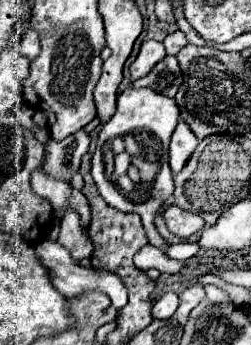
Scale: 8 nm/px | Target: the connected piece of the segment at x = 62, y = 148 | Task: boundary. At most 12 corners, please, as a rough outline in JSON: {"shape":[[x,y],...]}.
{"shape":[[83,130],[49,138],[45,172],[71,180],[91,138]]}

